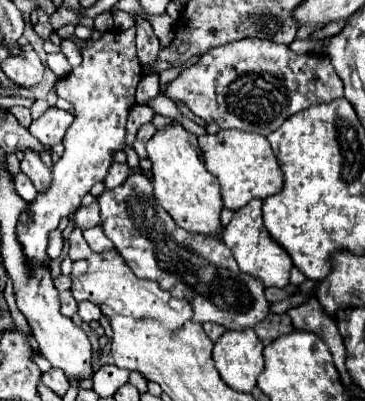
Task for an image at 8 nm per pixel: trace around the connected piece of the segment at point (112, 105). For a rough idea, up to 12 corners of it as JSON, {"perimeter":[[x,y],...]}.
{"perimeter":[[134,28],[88,40],[56,94],[76,120],[22,212],[28,264],[104,180],[142,80]]}

